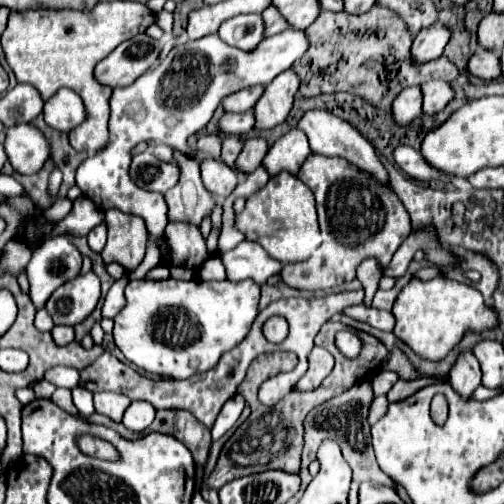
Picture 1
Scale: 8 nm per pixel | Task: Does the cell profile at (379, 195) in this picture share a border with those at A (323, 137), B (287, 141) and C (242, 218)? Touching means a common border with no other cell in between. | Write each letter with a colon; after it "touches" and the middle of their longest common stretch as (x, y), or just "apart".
A: touches (354, 166)
B: touches (304, 162)
C: touches (308, 187)

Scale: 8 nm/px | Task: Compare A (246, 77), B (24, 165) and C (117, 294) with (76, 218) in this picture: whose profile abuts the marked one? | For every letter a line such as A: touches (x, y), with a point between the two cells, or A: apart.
A: touches (93, 202)
B: apart
C: apart

